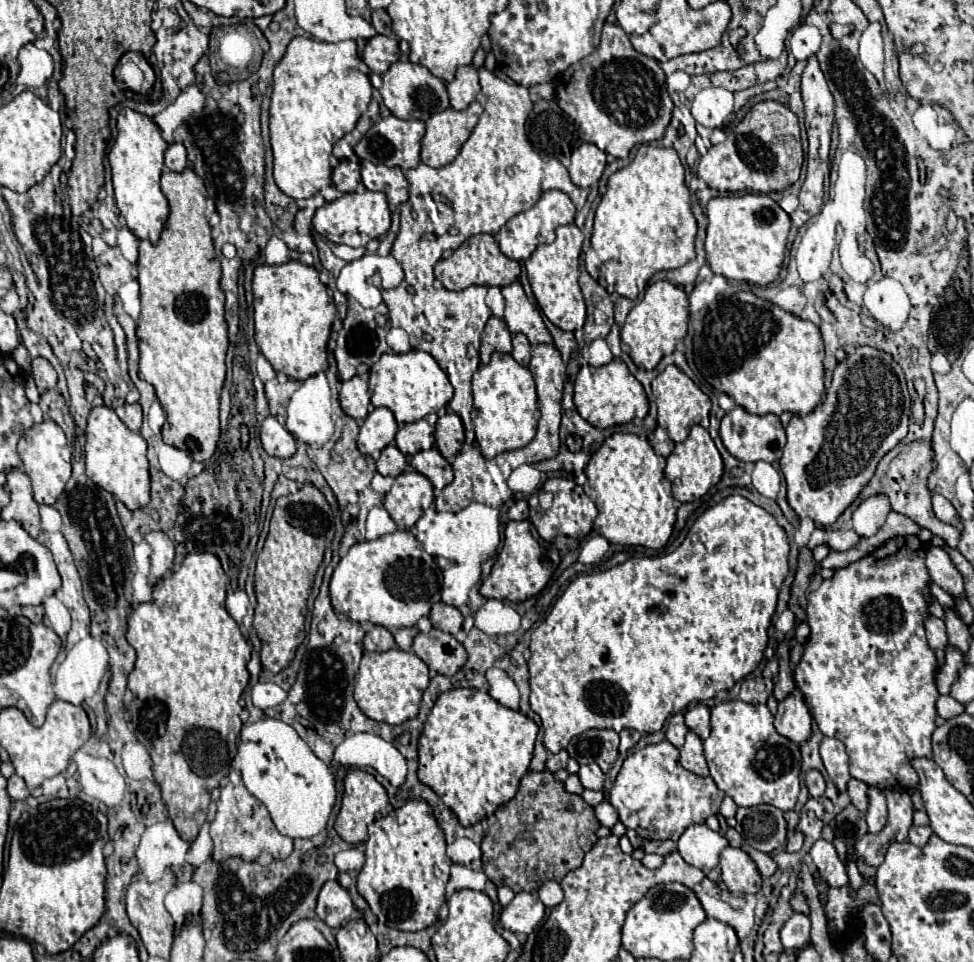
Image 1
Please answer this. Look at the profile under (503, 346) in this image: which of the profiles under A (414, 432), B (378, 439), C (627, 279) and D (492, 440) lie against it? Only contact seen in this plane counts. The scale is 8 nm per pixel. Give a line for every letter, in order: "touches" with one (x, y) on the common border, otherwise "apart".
A: apart
B: apart
C: apart
D: touches (492, 354)

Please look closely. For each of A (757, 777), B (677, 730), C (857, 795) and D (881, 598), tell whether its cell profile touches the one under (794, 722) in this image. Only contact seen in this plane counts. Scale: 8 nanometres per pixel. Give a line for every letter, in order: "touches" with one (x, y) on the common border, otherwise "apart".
A: touches (782, 734)
B: apart
C: apart
D: touches (809, 709)

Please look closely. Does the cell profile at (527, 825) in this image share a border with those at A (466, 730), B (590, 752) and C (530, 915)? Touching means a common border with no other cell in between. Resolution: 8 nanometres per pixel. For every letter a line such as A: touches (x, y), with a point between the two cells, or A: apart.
A: touches (512, 798)
B: apart
C: touches (526, 890)

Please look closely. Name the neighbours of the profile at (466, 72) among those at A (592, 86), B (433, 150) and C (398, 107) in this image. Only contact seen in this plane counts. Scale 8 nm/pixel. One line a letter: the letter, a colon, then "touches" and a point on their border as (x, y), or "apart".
A: apart
B: touches (462, 108)
C: touches (448, 94)

